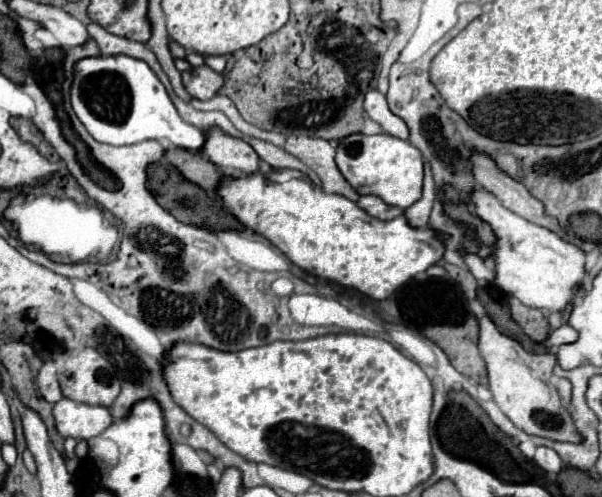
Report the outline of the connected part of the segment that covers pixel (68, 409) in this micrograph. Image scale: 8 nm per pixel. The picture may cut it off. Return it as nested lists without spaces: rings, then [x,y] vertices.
[[[61,398],[53,406],[55,426],[63,438],[89,440],[101,434],[111,424],[109,408],[89,406],[69,398]]]

